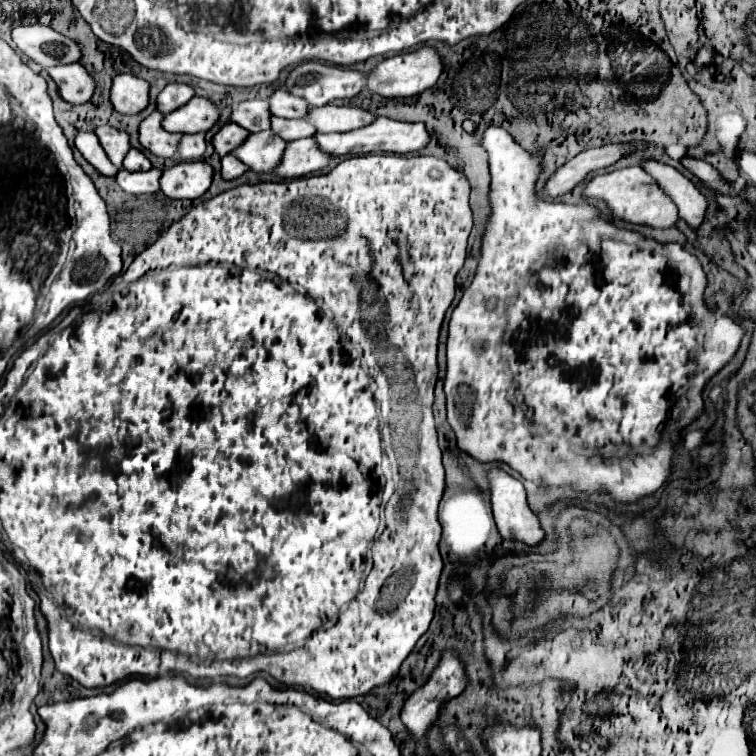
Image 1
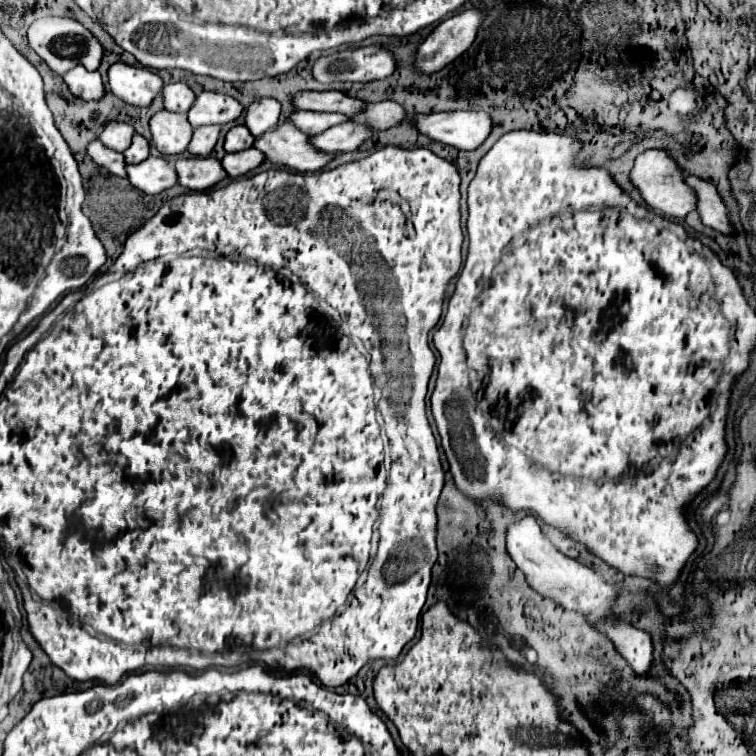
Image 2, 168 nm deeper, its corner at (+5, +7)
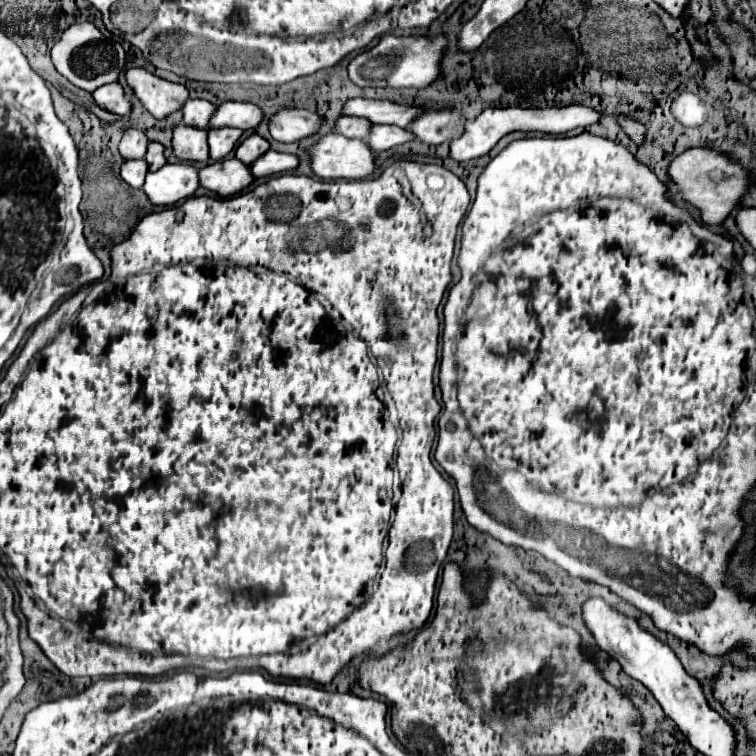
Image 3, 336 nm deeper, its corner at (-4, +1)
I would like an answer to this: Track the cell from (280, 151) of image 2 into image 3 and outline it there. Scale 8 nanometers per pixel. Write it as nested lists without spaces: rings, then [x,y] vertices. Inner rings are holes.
[[[332,133],[310,147],[312,169],[322,179],[364,179],[374,173],[376,159],[362,139]]]

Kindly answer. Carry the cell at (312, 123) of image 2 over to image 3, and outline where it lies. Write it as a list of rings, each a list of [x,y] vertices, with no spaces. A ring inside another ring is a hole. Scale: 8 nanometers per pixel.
[[[340,117],[336,123],[334,133],[342,133],[344,137],[358,137],[358,139],[366,139],[370,135],[372,123],[366,117]]]

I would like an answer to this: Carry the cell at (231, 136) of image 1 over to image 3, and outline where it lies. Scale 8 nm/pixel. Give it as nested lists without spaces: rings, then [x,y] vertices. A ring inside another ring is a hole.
[[[250,135],[238,149],[236,149],[236,157],[246,163],[252,165],[260,155],[264,155],[270,149],[270,143],[266,139],[262,139],[260,135]]]

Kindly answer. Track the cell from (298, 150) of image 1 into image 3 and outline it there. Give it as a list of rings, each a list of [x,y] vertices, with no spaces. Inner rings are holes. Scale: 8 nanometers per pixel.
[[[374,125],[370,131],[370,147],[380,153],[386,149],[392,149],[396,145],[404,145],[408,141],[414,139],[414,133],[410,133],[408,129],[400,129],[394,125]]]

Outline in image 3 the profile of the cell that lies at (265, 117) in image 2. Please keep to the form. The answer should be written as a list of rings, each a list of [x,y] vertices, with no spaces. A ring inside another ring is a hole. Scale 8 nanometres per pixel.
[[[282,109],[270,121],[270,135],[280,143],[294,143],[318,133],[322,117],[306,109]]]

